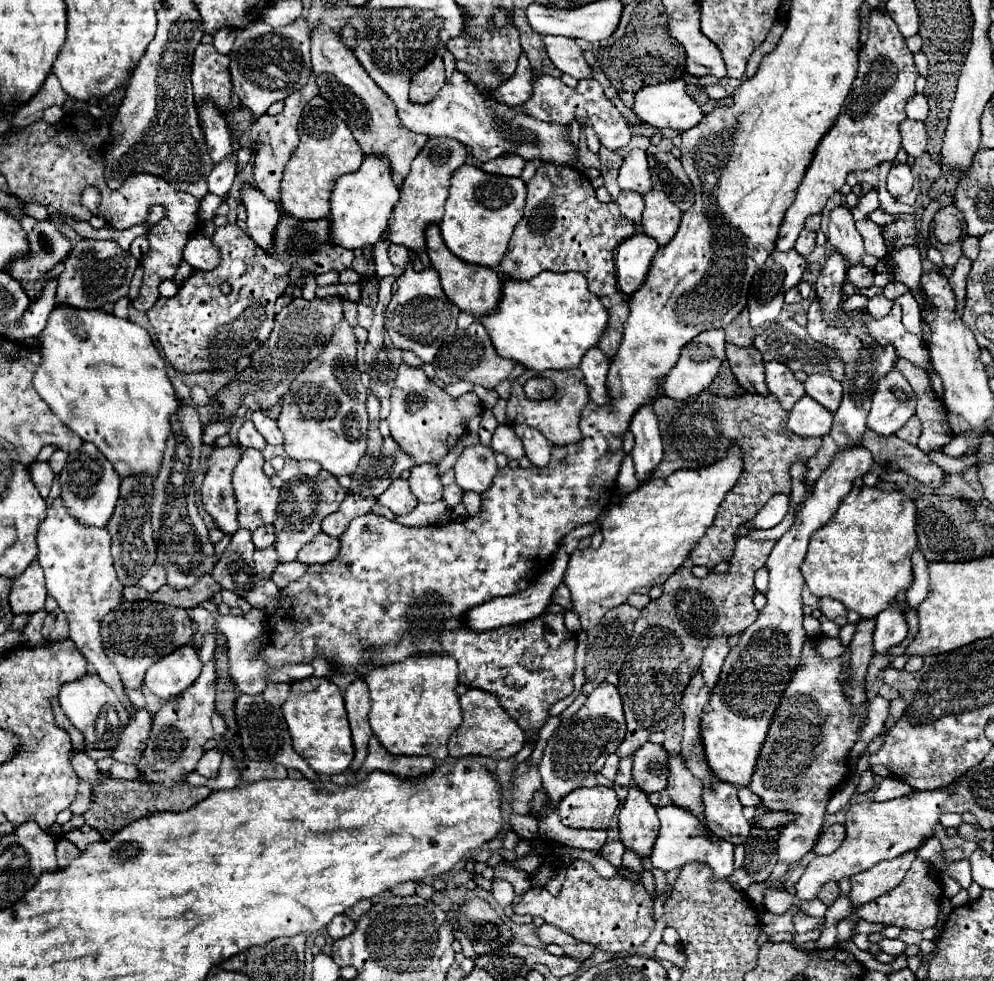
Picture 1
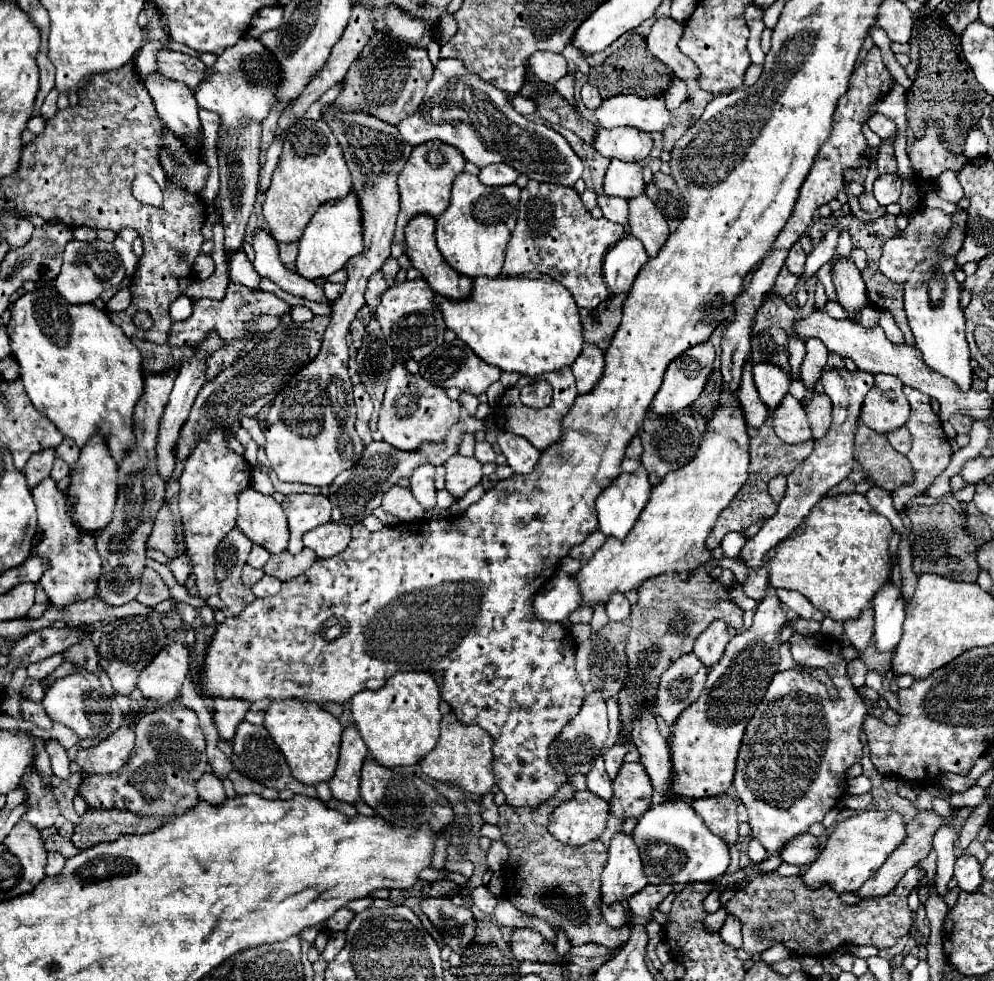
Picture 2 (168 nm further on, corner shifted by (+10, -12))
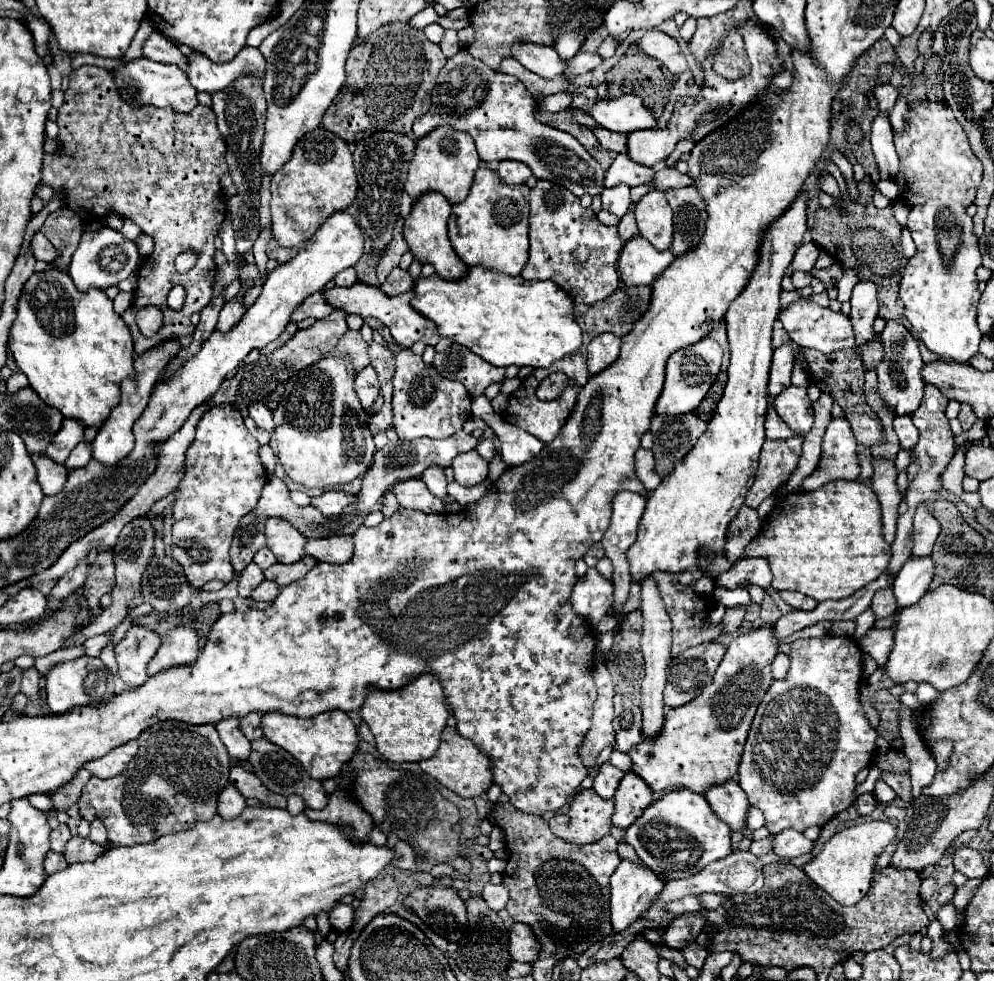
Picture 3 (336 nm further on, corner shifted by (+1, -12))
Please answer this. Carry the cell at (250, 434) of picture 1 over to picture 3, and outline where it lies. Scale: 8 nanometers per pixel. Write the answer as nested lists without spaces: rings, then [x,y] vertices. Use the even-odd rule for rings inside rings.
[[[248,416],[244,418],[244,424],[246,424],[246,428],[248,428],[248,432],[260,442],[260,444],[268,444],[270,442],[270,434],[266,432],[266,430],[262,430],[262,428],[258,428],[256,424],[254,424],[254,420],[250,420]]]

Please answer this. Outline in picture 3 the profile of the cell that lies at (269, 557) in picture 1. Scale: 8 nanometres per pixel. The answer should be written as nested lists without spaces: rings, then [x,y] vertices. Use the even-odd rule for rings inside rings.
[[[250,562],[250,564],[244,568],[244,572],[238,576],[238,594],[240,594],[242,598],[248,598],[250,592],[252,592],[260,582],[264,582],[264,572],[262,572],[254,562]]]

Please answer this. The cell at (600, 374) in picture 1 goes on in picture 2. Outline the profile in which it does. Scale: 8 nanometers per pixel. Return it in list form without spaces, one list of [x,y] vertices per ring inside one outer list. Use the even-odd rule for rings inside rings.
[[[585,344],[581,356],[577,356],[577,360],[571,364],[571,370],[577,380],[579,394],[587,394],[603,374],[603,352],[593,348],[593,344]]]

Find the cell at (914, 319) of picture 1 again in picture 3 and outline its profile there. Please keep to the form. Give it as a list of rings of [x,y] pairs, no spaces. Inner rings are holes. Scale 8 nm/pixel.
[[[898,320],[886,322],[886,328],[882,332],[882,342],[886,344],[886,360],[882,360],[882,364],[878,364],[878,370],[876,370],[878,394],[884,400],[884,404],[890,410],[894,410],[896,416],[914,414],[914,410],[922,402],[922,394],[924,394],[924,384],[920,378],[920,368],[924,362],[918,352],[918,342]]]

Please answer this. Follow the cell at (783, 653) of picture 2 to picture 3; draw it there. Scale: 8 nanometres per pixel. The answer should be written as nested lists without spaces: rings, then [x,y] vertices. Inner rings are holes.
[[[780,652],[772,662],[772,674],[774,674],[774,678],[782,678],[788,674],[788,670],[790,670],[790,656]]]

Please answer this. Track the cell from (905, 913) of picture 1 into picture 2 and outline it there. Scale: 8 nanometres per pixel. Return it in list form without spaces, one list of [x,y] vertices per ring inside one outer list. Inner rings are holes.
[[[911,868],[881,900],[861,900],[855,906],[843,904],[831,888],[809,890],[801,876],[779,876],[777,872],[761,872],[747,886],[739,888],[737,894],[727,902],[725,912],[733,914],[741,922],[743,932],[743,950],[749,956],[761,954],[777,942],[783,942],[787,950],[797,956],[815,956],[833,954],[845,944],[855,946],[875,946],[889,948],[899,938],[907,936],[911,930],[911,910],[907,906],[907,896],[911,890],[925,878],[925,870]]]

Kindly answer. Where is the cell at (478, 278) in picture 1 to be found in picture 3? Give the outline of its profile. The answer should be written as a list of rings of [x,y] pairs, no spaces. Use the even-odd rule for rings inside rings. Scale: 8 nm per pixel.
[[[430,192],[430,196],[422,196],[422,200],[412,206],[412,212],[404,222],[404,238],[410,246],[410,252],[420,264],[432,264],[436,268],[436,274],[444,280],[460,280],[468,274],[468,266],[462,264],[462,260],[456,256],[446,234],[450,210],[452,204],[446,204],[442,196],[434,196],[434,192]]]

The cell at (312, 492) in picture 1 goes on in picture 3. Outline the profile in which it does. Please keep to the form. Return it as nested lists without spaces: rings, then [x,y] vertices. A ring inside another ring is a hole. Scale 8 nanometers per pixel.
[[[328,490],[328,492],[320,494],[320,496],[314,496],[310,504],[312,504],[316,510],[320,510],[324,516],[336,516],[336,514],[342,512],[342,508],[344,508],[348,502],[350,502],[348,494],[336,492],[336,490]]]

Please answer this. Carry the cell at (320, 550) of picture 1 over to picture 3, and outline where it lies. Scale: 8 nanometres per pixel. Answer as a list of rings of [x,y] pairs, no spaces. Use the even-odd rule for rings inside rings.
[[[304,556],[302,560],[298,560],[298,562],[294,562],[294,564],[274,564],[274,566],[270,566],[268,570],[264,570],[264,576],[268,578],[268,580],[274,580],[274,582],[278,582],[280,586],[288,586],[290,582],[294,582],[294,580],[298,580],[298,578],[304,578],[306,576],[306,572],[312,568],[312,566],[316,566],[318,564],[318,560],[314,558],[314,556]]]

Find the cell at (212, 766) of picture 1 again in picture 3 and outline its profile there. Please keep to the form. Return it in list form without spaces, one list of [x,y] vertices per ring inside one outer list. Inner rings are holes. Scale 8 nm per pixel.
[[[228,784],[218,796],[218,814],[228,820],[240,816],[244,808],[246,808],[246,798],[232,784]]]

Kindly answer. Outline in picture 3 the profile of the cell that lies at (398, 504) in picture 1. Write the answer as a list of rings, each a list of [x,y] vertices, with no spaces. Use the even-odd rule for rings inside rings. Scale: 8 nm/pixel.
[[[412,478],[402,484],[396,484],[394,494],[396,494],[402,508],[420,510],[426,514],[444,512],[444,502],[438,500],[436,496],[432,496],[420,478]]]

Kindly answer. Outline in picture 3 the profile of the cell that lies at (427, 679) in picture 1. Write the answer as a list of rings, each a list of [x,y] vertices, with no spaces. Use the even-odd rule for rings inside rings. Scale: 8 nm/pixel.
[[[420,674],[398,690],[368,688],[360,712],[376,738],[378,752],[390,762],[420,762],[434,756],[440,746],[440,734],[450,716],[442,684],[434,674]]]

